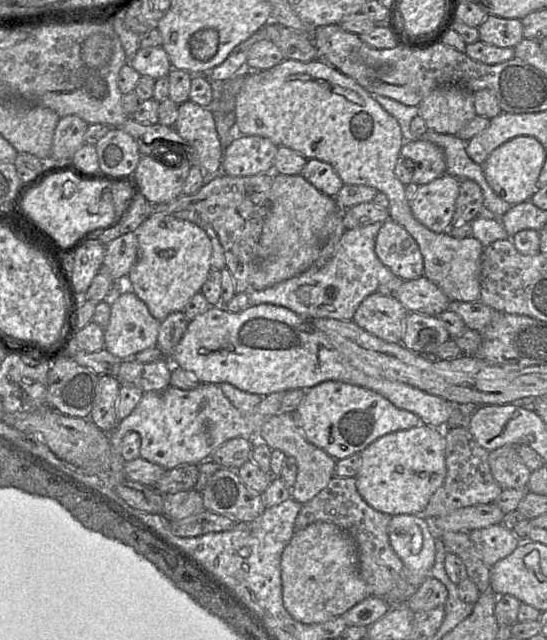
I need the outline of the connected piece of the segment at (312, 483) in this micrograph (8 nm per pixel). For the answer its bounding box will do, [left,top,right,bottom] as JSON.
[258,413,336,504]

